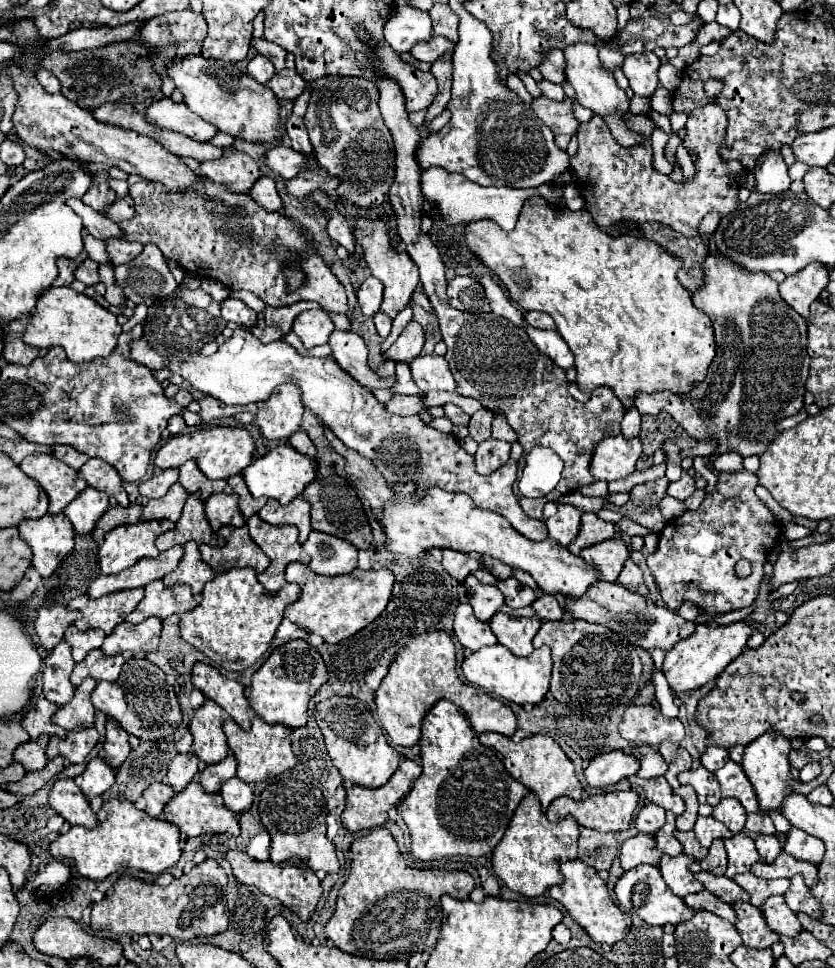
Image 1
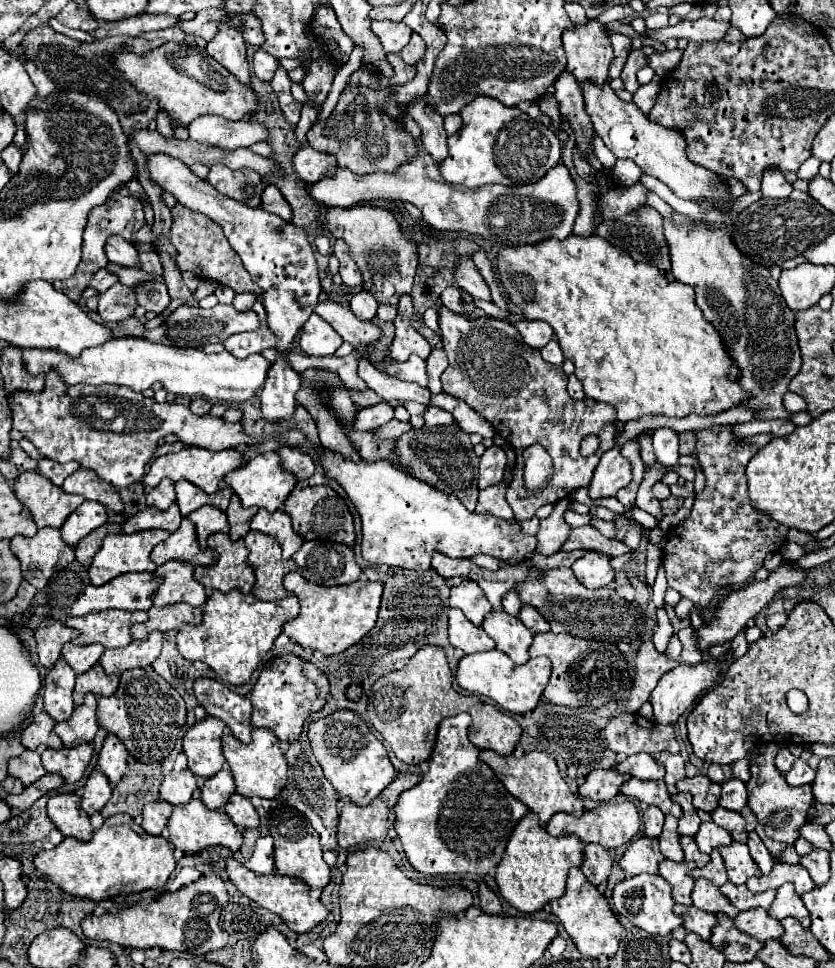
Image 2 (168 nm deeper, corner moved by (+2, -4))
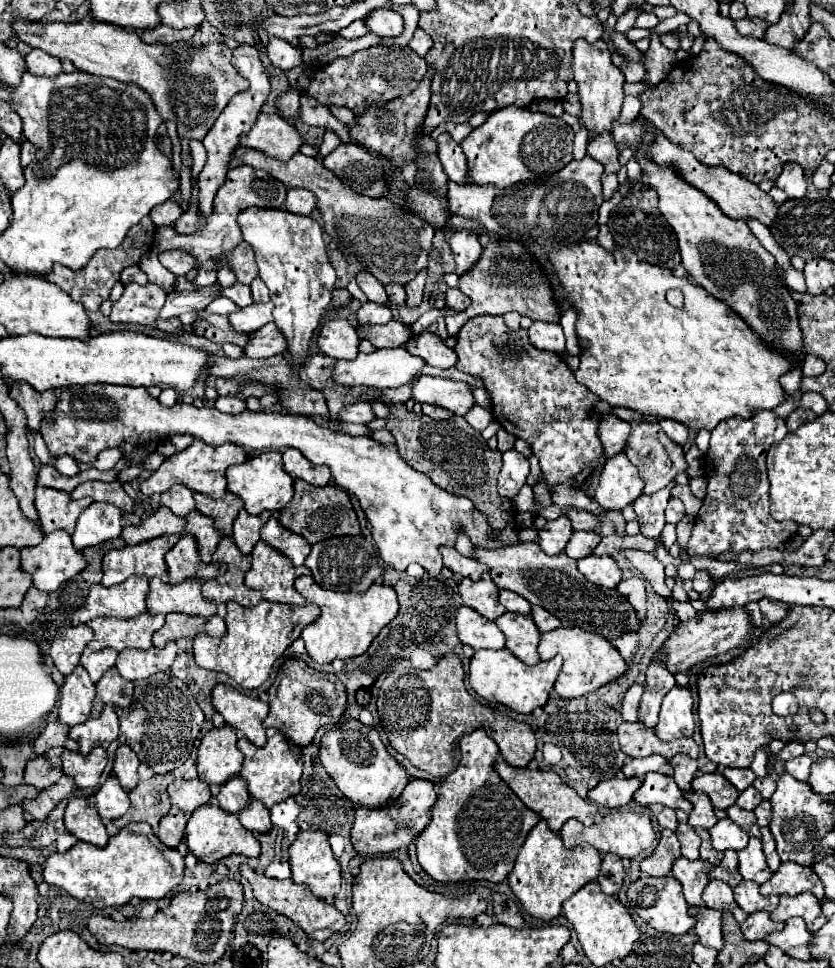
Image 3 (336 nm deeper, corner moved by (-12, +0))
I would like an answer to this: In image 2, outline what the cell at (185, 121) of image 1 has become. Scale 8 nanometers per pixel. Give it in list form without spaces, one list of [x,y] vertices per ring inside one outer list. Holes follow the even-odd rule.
[[[203,116],[189,124],[191,140],[205,142],[219,148],[249,148],[255,142],[267,142],[269,132],[265,124],[237,120],[229,122],[221,116]]]

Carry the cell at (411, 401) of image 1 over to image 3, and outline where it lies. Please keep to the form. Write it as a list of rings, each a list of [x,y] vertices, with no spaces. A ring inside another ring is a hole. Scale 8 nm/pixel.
[[[359,402],[359,404],[353,404],[349,408],[345,408],[341,412],[341,420],[343,422],[355,422],[355,424],[369,424],[371,420],[375,420],[375,414],[373,414],[373,406],[369,402]]]

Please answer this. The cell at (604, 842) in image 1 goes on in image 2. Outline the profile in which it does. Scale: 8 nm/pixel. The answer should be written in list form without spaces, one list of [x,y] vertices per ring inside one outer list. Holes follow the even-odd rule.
[[[585,844],[585,858],[583,858],[581,870],[593,886],[599,886],[601,882],[605,882],[611,874],[611,868],[613,868],[613,860],[603,846]]]

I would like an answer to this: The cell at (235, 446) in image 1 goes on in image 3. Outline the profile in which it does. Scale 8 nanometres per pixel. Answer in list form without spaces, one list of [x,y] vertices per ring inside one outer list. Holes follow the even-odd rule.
[[[195,440],[189,448],[169,456],[147,480],[143,480],[141,482],[141,492],[145,496],[151,496],[151,494],[161,494],[161,492],[169,490],[173,484],[185,484],[193,492],[201,492],[201,494],[207,494],[211,498],[223,498],[225,492],[227,492],[225,470],[231,464],[241,464],[245,460],[247,460],[247,454],[237,444],[223,444],[219,448],[213,448],[205,442]]]

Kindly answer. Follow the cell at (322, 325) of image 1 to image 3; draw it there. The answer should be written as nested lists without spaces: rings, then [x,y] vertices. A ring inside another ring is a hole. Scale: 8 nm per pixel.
[[[333,318],[329,320],[317,338],[317,346],[323,354],[337,358],[337,360],[351,360],[357,356],[359,336],[349,320]]]

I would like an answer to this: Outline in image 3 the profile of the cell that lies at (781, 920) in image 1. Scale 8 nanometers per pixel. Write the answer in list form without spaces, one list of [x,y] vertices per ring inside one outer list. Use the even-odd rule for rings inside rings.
[[[753,912],[747,916],[747,920],[741,924],[741,930],[747,940],[765,940],[771,932],[781,932],[785,928],[783,922],[771,920],[769,912]]]

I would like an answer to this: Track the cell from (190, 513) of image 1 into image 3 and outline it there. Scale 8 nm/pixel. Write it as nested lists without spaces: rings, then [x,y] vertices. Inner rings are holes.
[[[183,534],[179,542],[165,554],[169,580],[171,582],[183,582],[183,578],[215,578],[217,564],[205,564],[199,558],[197,542],[191,534]]]

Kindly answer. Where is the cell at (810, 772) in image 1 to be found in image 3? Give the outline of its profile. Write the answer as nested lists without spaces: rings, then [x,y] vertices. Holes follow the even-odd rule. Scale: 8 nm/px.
[[[803,754],[799,758],[793,758],[793,760],[787,760],[785,762],[785,770],[787,774],[791,774],[793,778],[801,780],[801,782],[807,782],[809,780],[809,774],[811,774],[811,764],[813,764],[813,758]]]

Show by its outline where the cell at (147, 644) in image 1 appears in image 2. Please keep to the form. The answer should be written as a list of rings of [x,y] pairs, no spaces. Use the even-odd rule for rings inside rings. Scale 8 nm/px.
[[[151,632],[145,642],[133,640],[125,648],[105,650],[99,664],[103,666],[105,674],[121,674],[125,670],[145,668],[153,664],[153,660],[161,654],[161,646],[163,646],[163,634]]]

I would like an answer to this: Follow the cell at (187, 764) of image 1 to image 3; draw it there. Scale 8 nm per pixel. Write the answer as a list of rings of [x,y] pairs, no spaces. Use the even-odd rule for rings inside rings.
[[[185,778],[175,780],[175,782],[169,784],[167,792],[169,792],[171,804],[181,808],[185,814],[191,814],[197,806],[207,804],[209,798],[211,798],[209,784],[201,782],[199,778],[195,778],[195,780],[185,780]]]

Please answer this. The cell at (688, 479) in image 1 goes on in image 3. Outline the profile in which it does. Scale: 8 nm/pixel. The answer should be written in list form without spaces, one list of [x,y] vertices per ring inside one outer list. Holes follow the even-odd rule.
[[[671,498],[671,500],[669,500],[669,506],[667,506],[667,510],[665,510],[665,516],[667,516],[667,522],[677,524],[677,522],[685,516],[685,506],[683,506],[683,502],[681,502],[679,498]]]

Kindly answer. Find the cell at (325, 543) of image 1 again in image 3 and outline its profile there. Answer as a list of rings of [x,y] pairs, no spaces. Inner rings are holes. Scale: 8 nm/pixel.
[[[343,536],[317,542],[305,558],[305,566],[311,570],[319,586],[337,592],[365,592],[383,574],[383,566],[375,556],[373,544],[363,536]]]

